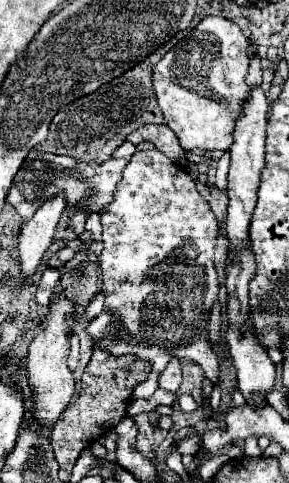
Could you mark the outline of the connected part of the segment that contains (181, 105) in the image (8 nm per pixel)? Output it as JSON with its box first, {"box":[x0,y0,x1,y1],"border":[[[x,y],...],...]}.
{"box":[152,16,250,152],"border":[[[204,16],[190,30],[190,34],[184,40],[180,40],[172,50],[168,50],[160,58],[160,62],[154,66],[152,80],[154,80],[154,94],[158,100],[158,106],[164,114],[166,126],[176,134],[184,150],[188,152],[190,150],[200,150],[200,152],[222,150],[224,152],[230,148],[234,120],[238,118],[238,108],[242,108],[242,100],[246,100],[246,92],[250,90],[248,84],[244,82],[248,74],[248,64],[250,64],[250,52],[246,44],[248,44],[248,38],[244,36],[238,24],[220,16]]]}

